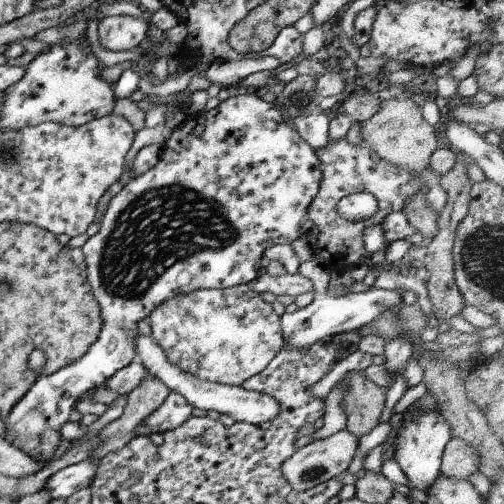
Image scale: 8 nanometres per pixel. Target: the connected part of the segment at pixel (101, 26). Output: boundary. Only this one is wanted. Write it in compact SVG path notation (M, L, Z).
M147 15L143 18L103 17L97 25L98 42L105 50L113 52L133 50L144 40L148 25Z

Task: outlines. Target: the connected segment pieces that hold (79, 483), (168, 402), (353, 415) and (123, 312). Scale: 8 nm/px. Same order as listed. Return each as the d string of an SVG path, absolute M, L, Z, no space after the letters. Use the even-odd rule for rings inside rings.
M86 459L67 466L63 470L57 470L53 476L49 476L49 480L45 482L42 490L45 490L51 496L50 500L55 500L55 498L66 499L76 490L89 486L95 476L95 470L99 466L99 461L89 462Z
M169 393L165 400L149 414L141 424L133 430L136 436L149 436L149 434L173 430L181 426L184 420L191 418L192 406L177 393Z
M350 370L335 386L343 386L343 412L345 429L356 437L367 434L379 420L383 410L386 389L379 387L363 374L363 370Z
M257 93L237 95L228 97L221 101L215 108L207 112L198 112L186 116L180 125L177 125L172 131L169 138L161 146L160 157L157 164L154 164L143 174L139 174L129 179L125 186L121 187L119 192L110 198L109 204L103 211L100 219L99 230L89 237L83 246L80 246L83 254L83 262L86 272L87 284L91 287L93 298L99 307L99 316L101 317L102 327L100 328L97 340L86 348L87 352L79 356L75 362L70 362L65 368L60 368L57 372L50 375L40 375L35 382L29 387L9 411L6 418L2 421L2 431L5 436L3 440L17 450L25 452L31 460L37 462L47 462L51 452L61 444L59 430L72 416L75 416L74 406L79 401L79 396L89 392L91 389L104 385L106 380L117 370L127 366L137 359L135 355L135 336L138 335L137 322L147 318L155 306L159 306L165 300L171 300L173 296L179 294L189 294L193 290L213 290L227 287L239 286L240 284L250 283L258 275L260 269L259 260L265 252L265 248L277 245L289 245L292 241L299 238L302 234L299 230L300 224L303 223L307 216L307 206L321 182L321 168L316 154L301 140L296 130L293 130L289 124L283 122L281 112L275 103L268 103L261 100Z

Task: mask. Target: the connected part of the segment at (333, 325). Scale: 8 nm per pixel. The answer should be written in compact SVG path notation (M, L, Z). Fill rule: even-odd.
M313 257L310 261L302 262L298 265L296 273L308 278L313 285L313 298L311 302L291 313L283 313L279 317L281 334L283 335L283 344L289 344L289 348L307 348L315 342L329 342L334 335L355 331L365 324L369 324L373 318L377 318L381 312L385 312L391 306L397 306L402 302L401 296L397 292L378 289L367 290L363 293L348 293L345 296L328 296L326 288L330 278L330 271L321 266Z

